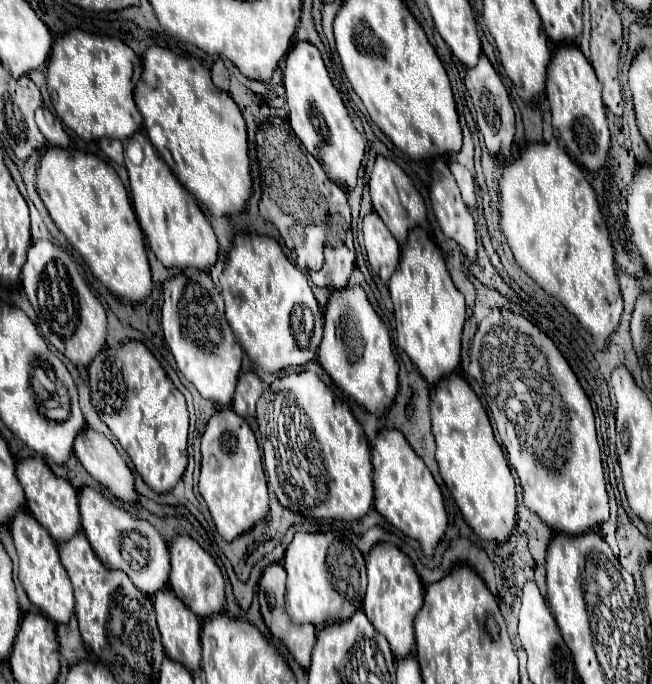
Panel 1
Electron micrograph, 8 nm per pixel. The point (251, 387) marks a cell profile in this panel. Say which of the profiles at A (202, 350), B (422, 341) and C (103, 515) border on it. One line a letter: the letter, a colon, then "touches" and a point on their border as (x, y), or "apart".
A: touches (234, 390)
B: apart
C: apart

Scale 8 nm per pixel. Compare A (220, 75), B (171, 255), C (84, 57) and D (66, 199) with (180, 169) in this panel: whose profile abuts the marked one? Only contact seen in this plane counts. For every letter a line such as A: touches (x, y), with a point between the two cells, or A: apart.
A: touches (214, 82)
B: touches (173, 173)
C: touches (133, 95)
D: apart

